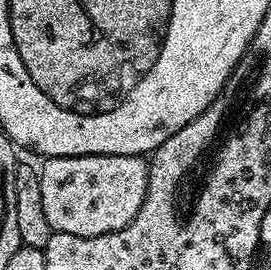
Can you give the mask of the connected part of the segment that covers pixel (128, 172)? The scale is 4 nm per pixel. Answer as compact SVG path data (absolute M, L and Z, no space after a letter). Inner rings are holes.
M52 156L42 161L41 203L45 205L45 218L49 218L52 232L100 236L121 230L133 222L137 210L145 202L149 174L148 161L141 156Z

